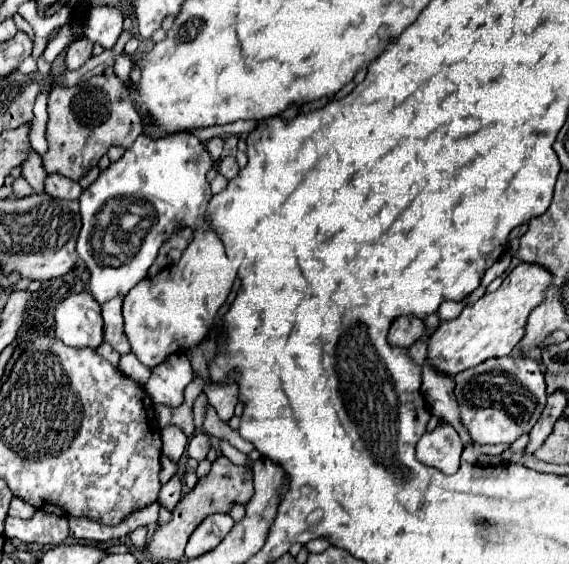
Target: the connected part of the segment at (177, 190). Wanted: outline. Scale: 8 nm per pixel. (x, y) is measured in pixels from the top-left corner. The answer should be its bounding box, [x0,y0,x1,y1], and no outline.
[77,132,213,304]

